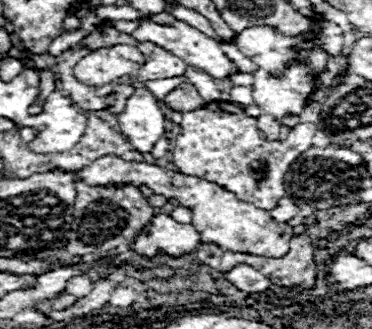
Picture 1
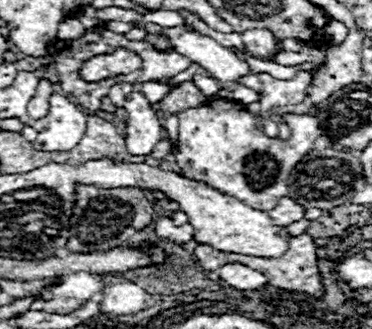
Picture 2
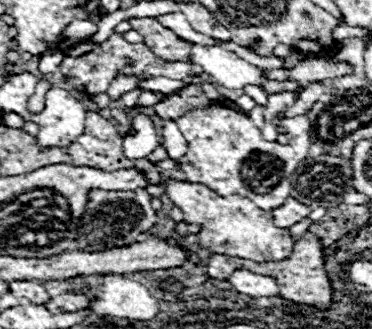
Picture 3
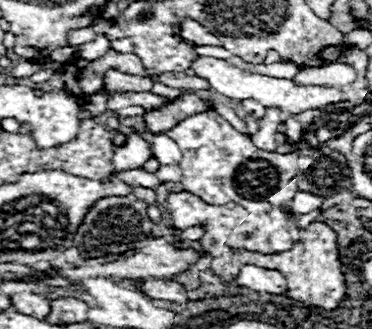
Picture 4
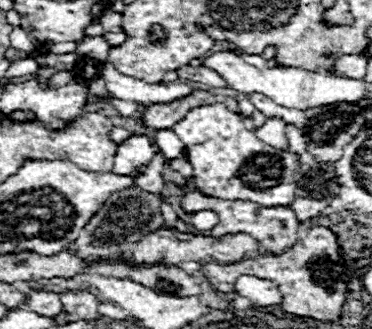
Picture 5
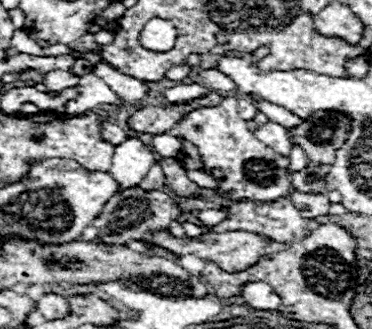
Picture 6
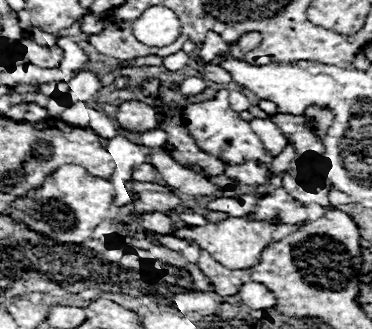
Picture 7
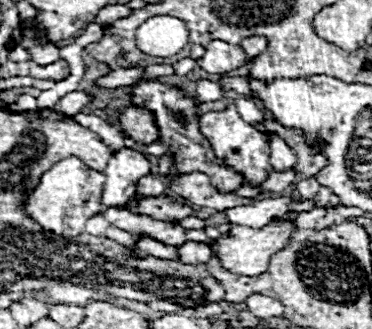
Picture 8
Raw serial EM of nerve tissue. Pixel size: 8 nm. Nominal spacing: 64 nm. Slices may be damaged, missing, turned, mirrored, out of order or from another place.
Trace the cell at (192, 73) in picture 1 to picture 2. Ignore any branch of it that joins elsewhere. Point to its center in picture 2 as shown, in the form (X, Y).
(209, 85)

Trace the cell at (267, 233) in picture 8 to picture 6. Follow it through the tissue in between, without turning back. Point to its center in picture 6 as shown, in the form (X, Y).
(234, 250)

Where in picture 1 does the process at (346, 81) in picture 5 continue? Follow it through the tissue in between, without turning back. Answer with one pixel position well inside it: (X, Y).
(196, 49)

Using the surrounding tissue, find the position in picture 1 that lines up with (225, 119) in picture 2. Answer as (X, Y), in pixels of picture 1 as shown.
(227, 123)

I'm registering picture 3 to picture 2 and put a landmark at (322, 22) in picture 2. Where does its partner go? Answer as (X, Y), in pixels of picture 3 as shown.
(319, 25)

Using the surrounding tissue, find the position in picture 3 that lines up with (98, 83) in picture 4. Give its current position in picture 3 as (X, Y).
(104, 76)

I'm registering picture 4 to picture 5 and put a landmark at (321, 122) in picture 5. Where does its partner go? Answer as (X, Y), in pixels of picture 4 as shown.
(315, 129)

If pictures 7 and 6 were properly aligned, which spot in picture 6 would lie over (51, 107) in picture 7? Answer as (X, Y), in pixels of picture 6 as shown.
(46, 98)

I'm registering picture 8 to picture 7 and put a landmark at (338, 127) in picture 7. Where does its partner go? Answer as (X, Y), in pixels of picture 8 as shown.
(345, 138)

